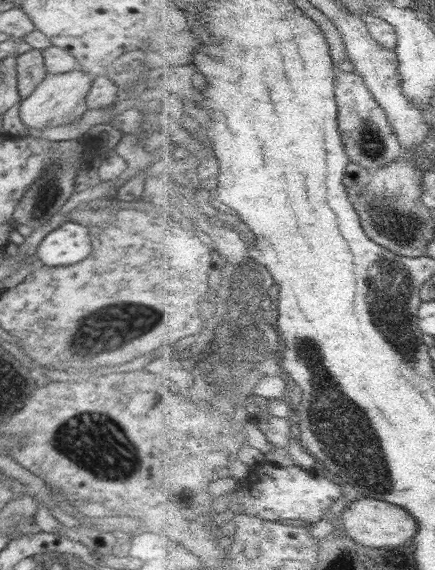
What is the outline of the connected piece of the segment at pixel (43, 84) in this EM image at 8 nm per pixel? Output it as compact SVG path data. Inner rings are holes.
M80 67L64 73L47 73L45 78L36 86L34 92L21 101L19 116L24 125L32 130L70 124L78 120L88 107L86 95L94 76L84 72Z

